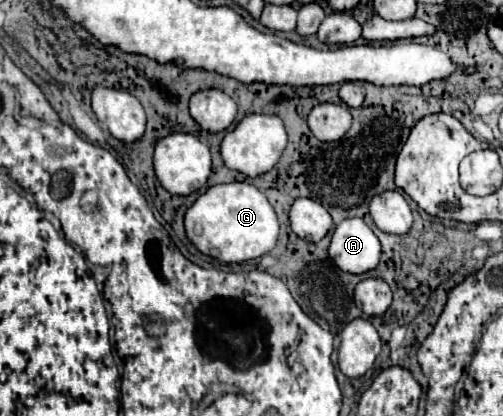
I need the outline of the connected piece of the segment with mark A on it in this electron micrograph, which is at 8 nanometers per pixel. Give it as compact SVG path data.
M347 218L335 226L329 256L343 272L363 274L379 264L381 244L361 218Z

